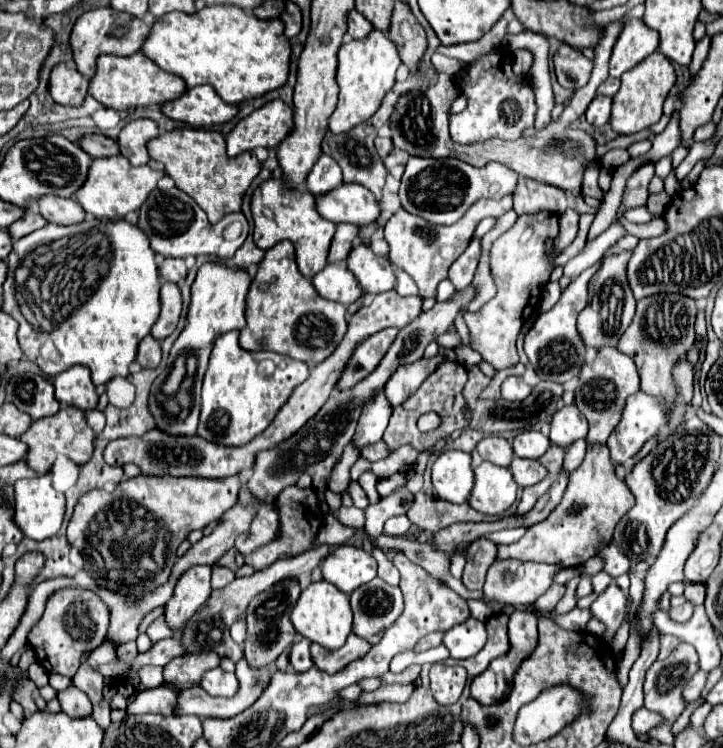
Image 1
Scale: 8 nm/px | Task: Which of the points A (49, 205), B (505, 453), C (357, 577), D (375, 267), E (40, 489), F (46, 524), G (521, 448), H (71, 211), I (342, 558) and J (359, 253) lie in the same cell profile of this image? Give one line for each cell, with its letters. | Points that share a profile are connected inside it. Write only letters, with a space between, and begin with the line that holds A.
A H
B
C I
D J
E F
G

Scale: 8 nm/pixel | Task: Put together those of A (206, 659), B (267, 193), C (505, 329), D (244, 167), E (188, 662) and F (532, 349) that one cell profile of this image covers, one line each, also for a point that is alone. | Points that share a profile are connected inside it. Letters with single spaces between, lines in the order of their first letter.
A E
B
C
D
F

